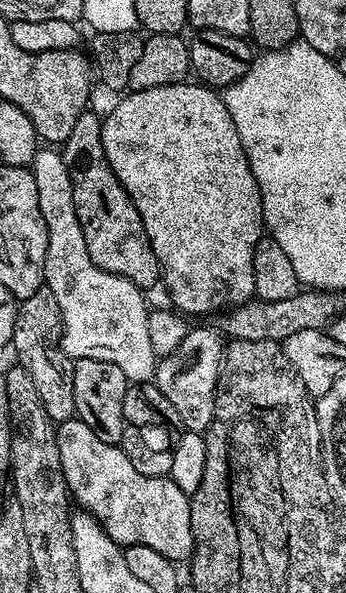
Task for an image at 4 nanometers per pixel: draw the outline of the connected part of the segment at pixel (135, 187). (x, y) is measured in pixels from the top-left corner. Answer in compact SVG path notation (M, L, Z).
M188 80L165 88L131 90L124 93L119 99L121 99L120 102L103 118L101 144L105 148L105 160L109 160L109 168L113 168L117 180L121 180L125 192L129 192L137 212L145 224L145 232L149 236L151 247L159 261L162 285L164 287L167 285L167 294L171 297L170 305L176 311L192 316L191 314L211 314L214 310L223 312L228 308L242 306L243 303L252 301L255 298L253 256L259 239L265 234L261 192L257 188L253 168L249 168L249 160L245 156L245 148L241 144L241 136L237 132L237 124L233 124L233 116L229 116L229 108L225 108L223 103L222 93L206 84L196 84L194 81Z

